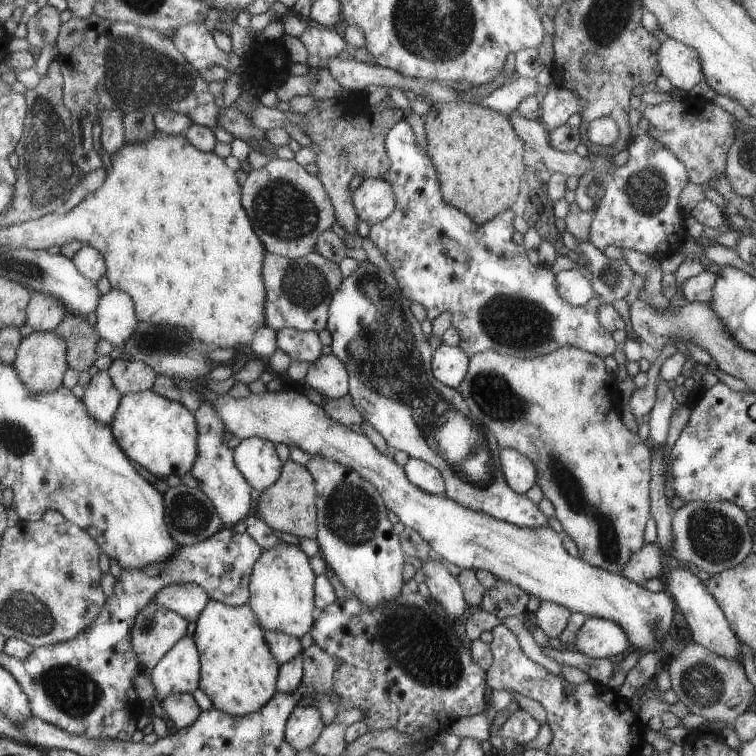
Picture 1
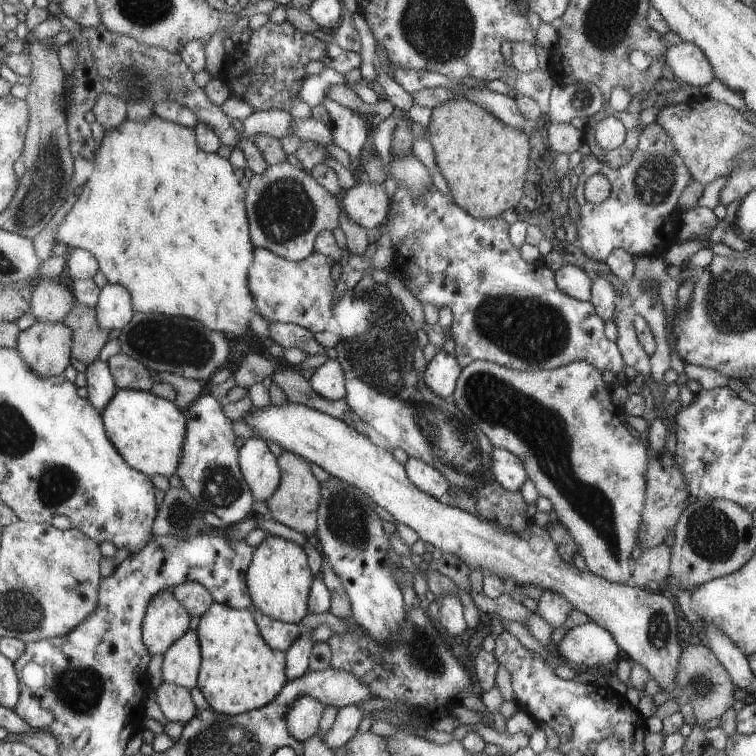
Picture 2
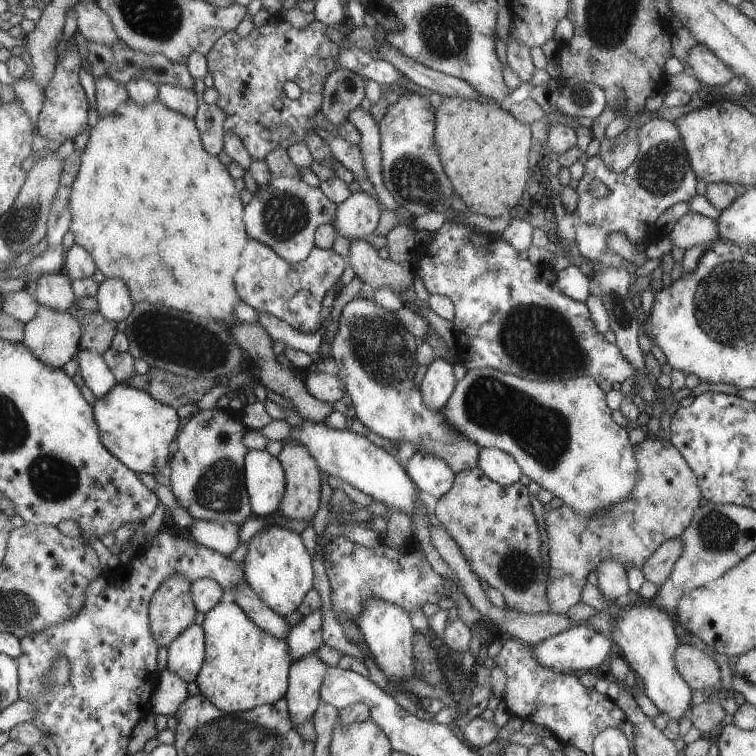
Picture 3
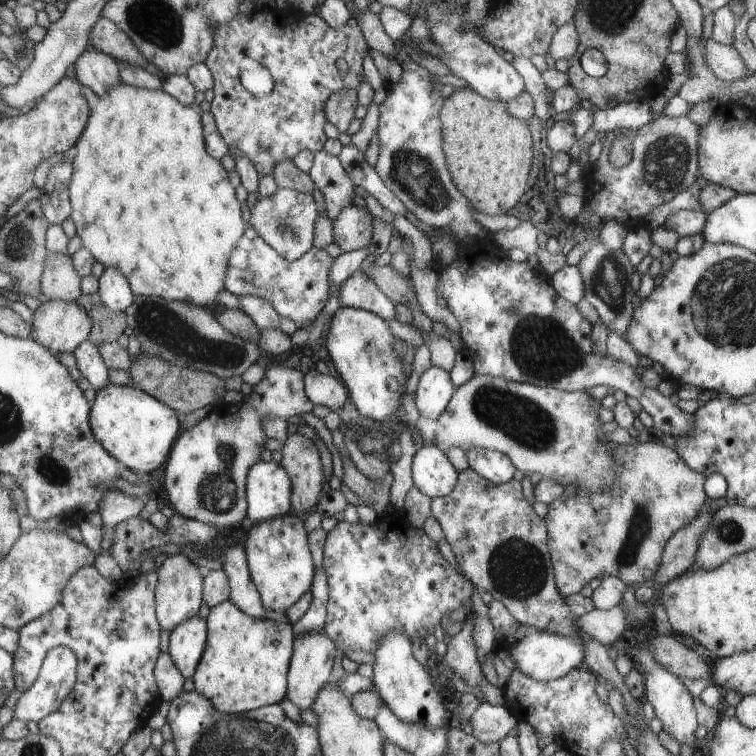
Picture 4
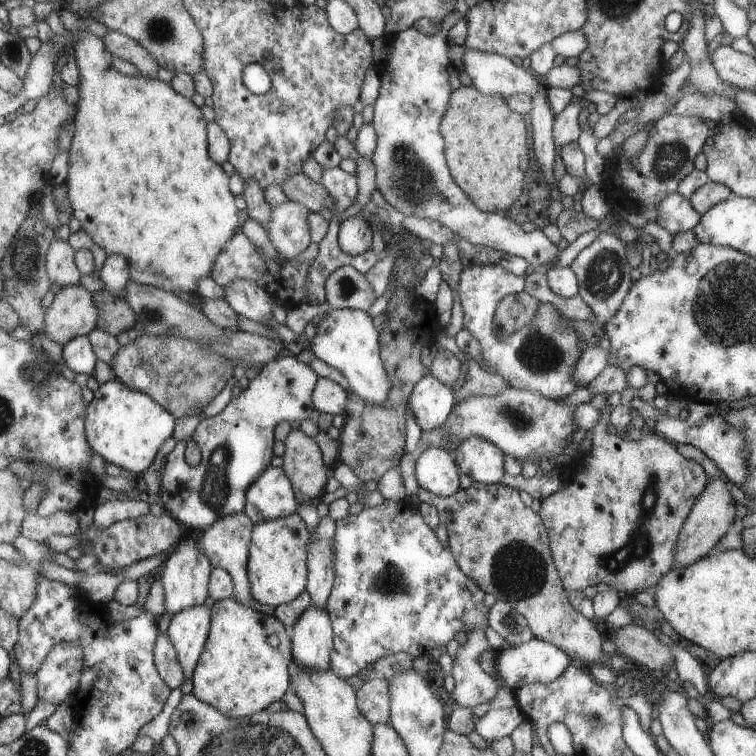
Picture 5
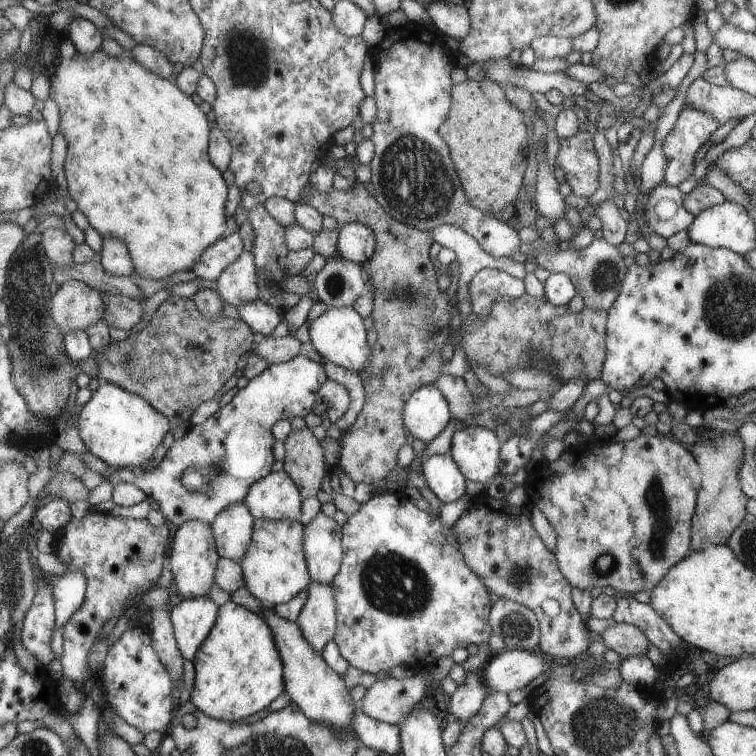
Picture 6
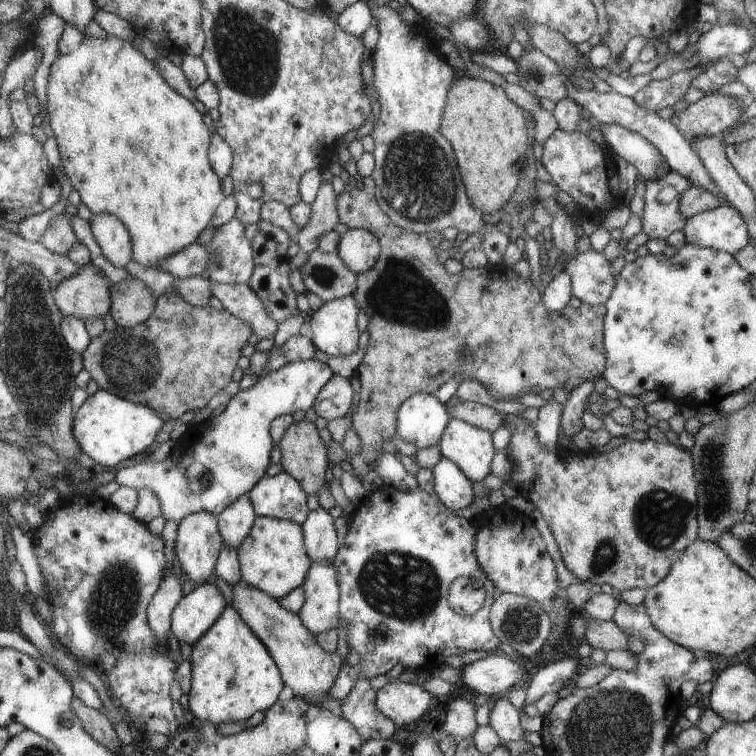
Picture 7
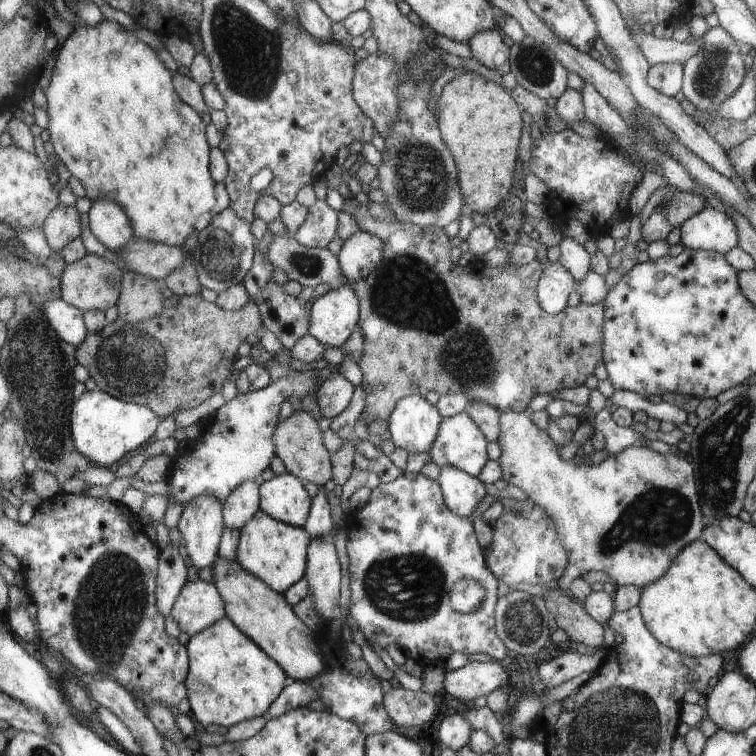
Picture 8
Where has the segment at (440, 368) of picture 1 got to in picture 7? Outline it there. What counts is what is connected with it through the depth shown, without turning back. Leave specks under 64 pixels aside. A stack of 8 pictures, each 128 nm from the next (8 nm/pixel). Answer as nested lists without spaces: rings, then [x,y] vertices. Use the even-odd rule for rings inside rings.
[[[417,392],[403,402],[397,416],[397,444],[409,442],[416,449],[438,444],[450,422],[445,404],[433,393]]]

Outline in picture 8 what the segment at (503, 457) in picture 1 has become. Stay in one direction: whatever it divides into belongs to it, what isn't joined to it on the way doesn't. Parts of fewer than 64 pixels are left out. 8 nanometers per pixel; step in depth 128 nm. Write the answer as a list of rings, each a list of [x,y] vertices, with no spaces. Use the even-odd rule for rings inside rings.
[[[465,412],[443,415],[442,422],[438,427],[438,435],[431,444],[429,456],[437,466],[453,466],[463,470],[469,476],[478,477],[479,472],[486,466],[487,458],[486,437],[482,430],[471,421],[470,416]]]

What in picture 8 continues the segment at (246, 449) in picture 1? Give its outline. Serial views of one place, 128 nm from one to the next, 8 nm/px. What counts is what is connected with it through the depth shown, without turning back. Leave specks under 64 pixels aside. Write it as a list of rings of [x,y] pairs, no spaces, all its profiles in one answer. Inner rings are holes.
[[[284,473],[261,481],[258,494],[258,506],[263,514],[290,526],[306,524],[310,498],[297,477]]]

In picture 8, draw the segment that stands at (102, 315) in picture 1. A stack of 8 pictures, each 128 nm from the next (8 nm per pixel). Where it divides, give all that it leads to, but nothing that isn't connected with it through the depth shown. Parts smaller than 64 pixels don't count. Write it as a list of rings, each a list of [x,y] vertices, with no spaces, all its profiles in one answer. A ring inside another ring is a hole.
[[[107,198],[91,202],[88,219],[91,234],[107,250],[115,254],[133,238],[134,232],[126,212]]]

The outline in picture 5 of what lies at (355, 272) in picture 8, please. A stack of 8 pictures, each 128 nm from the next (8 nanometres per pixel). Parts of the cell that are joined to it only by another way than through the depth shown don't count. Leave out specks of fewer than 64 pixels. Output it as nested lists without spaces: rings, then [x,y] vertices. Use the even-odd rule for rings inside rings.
[[[360,216],[347,217],[338,227],[337,240],[345,254],[357,256],[372,248],[371,227]]]

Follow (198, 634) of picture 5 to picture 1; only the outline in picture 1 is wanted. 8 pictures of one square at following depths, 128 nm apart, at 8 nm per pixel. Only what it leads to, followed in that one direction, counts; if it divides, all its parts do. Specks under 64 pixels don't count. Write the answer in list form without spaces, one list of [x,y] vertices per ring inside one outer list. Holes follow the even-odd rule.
[[[183,635],[165,655],[161,662],[153,668],[149,674],[155,690],[156,698],[162,699],[171,693],[192,693],[198,688],[198,679],[201,678],[201,660],[194,640],[190,636]]]

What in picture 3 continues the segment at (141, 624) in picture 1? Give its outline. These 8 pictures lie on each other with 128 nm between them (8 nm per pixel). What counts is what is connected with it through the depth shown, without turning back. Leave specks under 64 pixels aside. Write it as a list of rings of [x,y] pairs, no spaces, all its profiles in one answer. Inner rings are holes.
[[[171,575],[159,584],[150,599],[149,621],[159,646],[168,644],[193,623],[195,604],[190,584],[183,575]]]

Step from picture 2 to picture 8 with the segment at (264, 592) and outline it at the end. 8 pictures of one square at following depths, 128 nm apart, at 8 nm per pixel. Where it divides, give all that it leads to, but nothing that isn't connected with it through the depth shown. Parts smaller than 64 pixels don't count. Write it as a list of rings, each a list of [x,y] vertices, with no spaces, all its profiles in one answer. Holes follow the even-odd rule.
[[[258,509],[239,530],[235,560],[239,568],[261,580],[273,592],[283,594],[305,575],[309,544],[310,536],[303,527],[284,524]]]

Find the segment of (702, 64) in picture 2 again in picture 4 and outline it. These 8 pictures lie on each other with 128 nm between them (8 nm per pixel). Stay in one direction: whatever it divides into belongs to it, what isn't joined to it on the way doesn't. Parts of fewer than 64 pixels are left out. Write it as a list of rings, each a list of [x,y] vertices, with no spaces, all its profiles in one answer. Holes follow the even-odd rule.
[[[708,38],[703,52],[707,66],[722,81],[731,82],[745,76],[745,64],[732,45],[719,44]]]

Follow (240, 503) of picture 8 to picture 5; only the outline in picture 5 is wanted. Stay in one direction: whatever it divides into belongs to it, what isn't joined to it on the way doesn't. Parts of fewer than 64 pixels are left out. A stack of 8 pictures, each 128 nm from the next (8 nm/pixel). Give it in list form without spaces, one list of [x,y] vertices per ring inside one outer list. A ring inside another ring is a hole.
[[[243,511],[222,516],[215,523],[211,523],[202,532],[202,538],[198,541],[200,549],[211,560],[213,568],[223,567],[230,575],[234,584],[233,599],[239,601],[242,605],[249,606],[253,600],[250,595],[249,583],[246,573],[246,558],[248,555],[248,544],[250,541],[250,532],[252,531],[252,522],[245,516]]]

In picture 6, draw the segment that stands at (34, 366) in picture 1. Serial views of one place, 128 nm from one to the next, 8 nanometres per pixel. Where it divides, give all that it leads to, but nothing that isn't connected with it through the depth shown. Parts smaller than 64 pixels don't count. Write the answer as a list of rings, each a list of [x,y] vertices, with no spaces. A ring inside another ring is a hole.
[[[74,279],[59,285],[51,298],[51,316],[63,334],[85,330],[105,315],[103,300],[95,289]]]

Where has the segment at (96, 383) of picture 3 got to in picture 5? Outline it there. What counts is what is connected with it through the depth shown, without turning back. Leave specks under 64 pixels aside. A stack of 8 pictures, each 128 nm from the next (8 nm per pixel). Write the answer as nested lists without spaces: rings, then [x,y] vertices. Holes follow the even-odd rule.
[[[87,335],[68,340],[62,346],[62,359],[74,374],[83,373],[87,376],[92,376],[92,370],[98,362]]]

